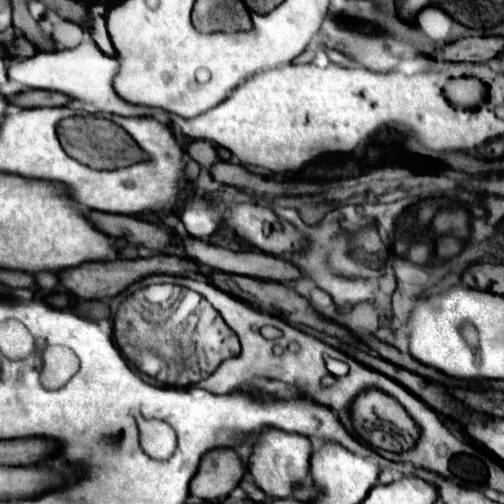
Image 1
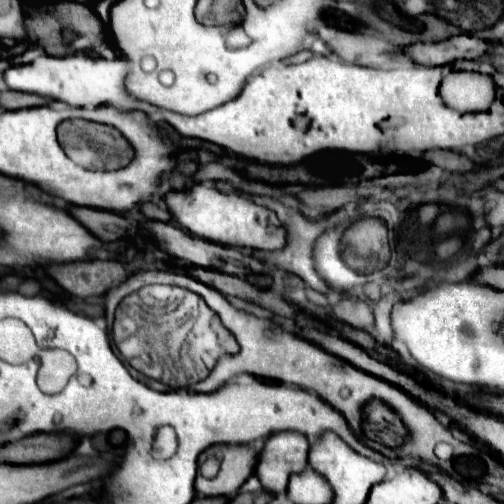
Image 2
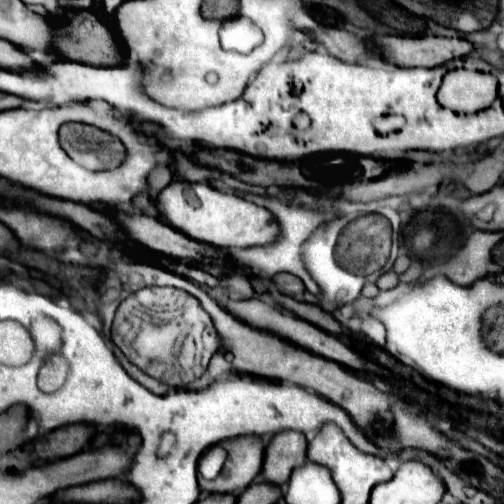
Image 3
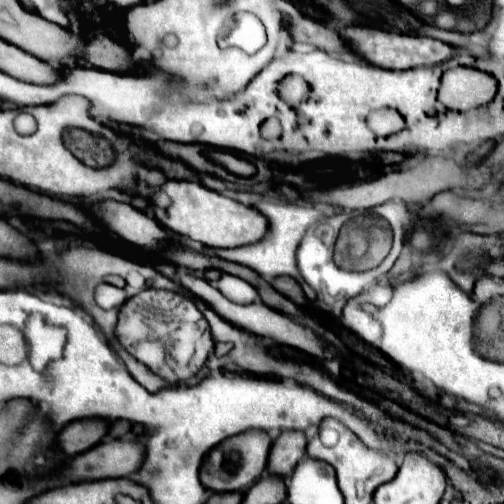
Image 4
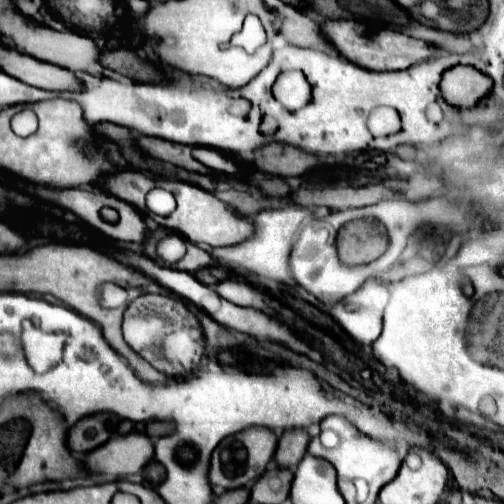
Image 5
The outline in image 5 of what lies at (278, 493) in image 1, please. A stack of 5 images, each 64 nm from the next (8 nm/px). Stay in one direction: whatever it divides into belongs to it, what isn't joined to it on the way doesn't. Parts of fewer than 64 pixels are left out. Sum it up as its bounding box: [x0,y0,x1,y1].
[276,428,310,470]

